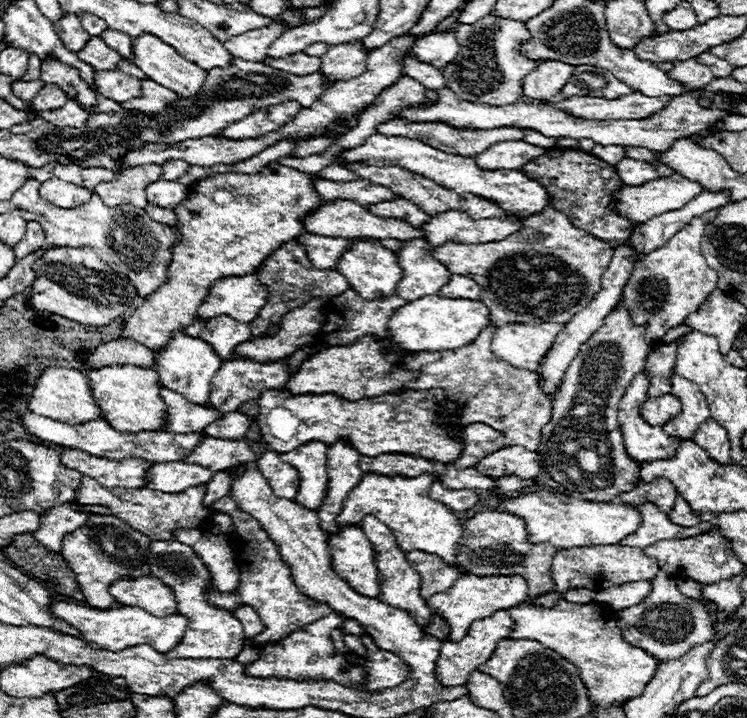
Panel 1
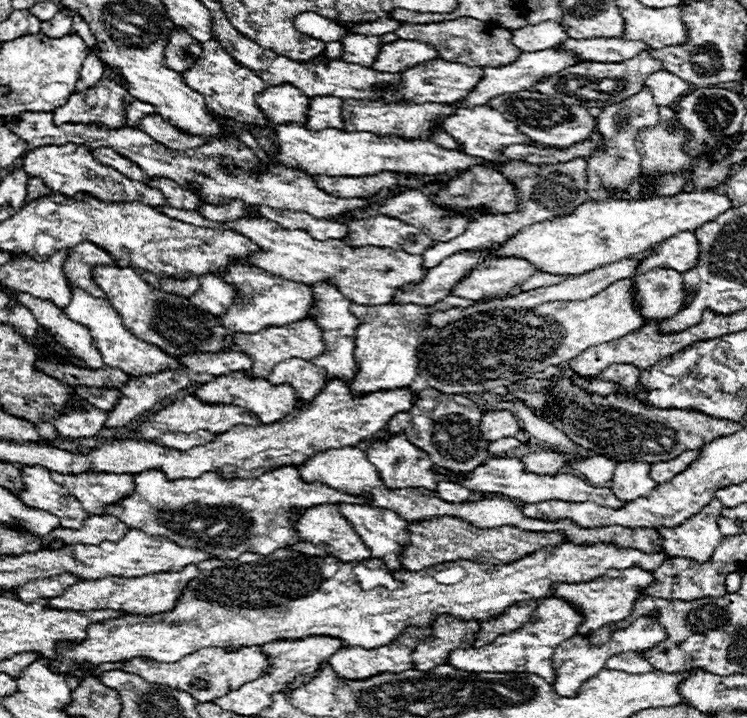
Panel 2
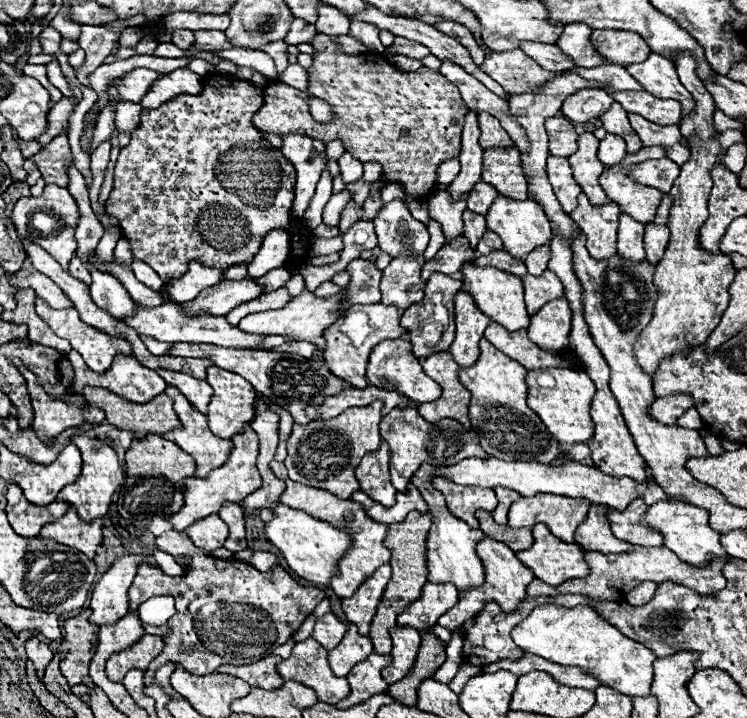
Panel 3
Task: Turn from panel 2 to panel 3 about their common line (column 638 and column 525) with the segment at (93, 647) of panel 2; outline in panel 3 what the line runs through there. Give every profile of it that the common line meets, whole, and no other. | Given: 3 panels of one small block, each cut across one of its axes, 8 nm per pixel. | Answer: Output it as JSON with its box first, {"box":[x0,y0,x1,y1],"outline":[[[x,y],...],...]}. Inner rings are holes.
{"box":[518,526,590,586],"outline":[[[534,526],[534,544],[530,550],[518,552],[518,560],[534,572],[534,576],[550,586],[560,586],[572,578],[590,574],[584,550],[578,544],[566,544],[550,534],[546,526]]]}

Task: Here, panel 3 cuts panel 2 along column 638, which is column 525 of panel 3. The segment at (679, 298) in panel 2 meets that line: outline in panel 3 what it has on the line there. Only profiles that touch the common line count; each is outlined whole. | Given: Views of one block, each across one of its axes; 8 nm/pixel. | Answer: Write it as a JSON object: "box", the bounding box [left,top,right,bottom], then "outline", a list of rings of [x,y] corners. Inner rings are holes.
{"box":[522,270,564,314],"outline":[[[546,270],[546,274],[538,278],[526,274],[522,276],[522,284],[524,284],[524,298],[526,298],[528,314],[536,314],[546,302],[564,296],[560,280],[550,270]]]}

